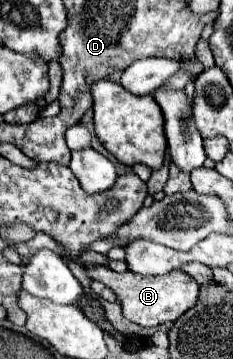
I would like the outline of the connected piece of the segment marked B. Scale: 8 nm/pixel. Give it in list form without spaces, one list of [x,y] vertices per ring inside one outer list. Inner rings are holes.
[[[90,264],[90,266],[86,266],[86,274],[88,274],[90,280],[100,280],[108,288],[112,288],[114,294],[118,296],[120,304],[122,304],[122,314],[130,322],[134,322],[138,326],[144,326],[144,328],[174,322],[198,300],[196,280],[182,270],[174,270],[174,272],[168,272],[164,276],[140,276],[140,274],[134,274],[134,272],[118,274],[114,270],[110,270],[108,266]]]

